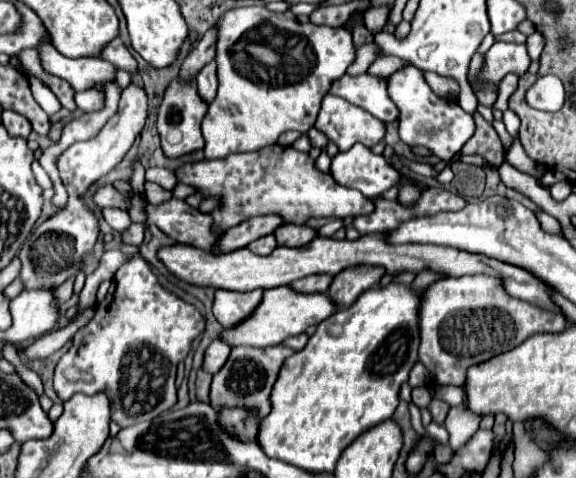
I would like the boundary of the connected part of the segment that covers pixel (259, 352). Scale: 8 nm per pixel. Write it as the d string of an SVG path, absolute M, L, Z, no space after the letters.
M283 345L275 347L235 347L227 359L227 363L221 367L219 373L215 373L213 383L211 383L211 405L215 409L227 405L227 407L259 407L259 417L265 417L271 411L269 403L269 391L273 389L273 383L277 381L279 369L283 361L293 355L295 351Z

